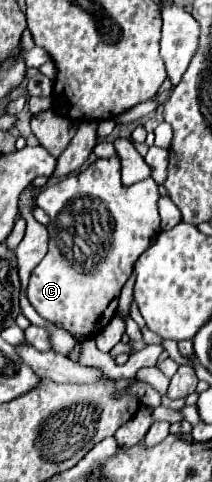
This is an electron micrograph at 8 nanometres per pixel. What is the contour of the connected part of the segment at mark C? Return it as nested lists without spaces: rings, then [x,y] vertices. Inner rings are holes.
[[[118,155],[110,159],[96,159],[86,171],[78,175],[68,175],[66,179],[44,187],[36,197],[36,203],[52,217],[52,223],[48,227],[50,243],[48,243],[46,257],[34,267],[28,283],[28,299],[32,307],[38,311],[38,315],[48,321],[56,321],[64,325],[68,331],[76,335],[96,335],[102,327],[106,327],[118,309],[120,289],[126,283],[126,279],[132,275],[132,263],[140,257],[142,251],[148,249],[152,237],[158,235],[158,227],[160,227],[158,199],[160,199],[160,189],[152,177],[142,179],[130,187],[124,187],[120,183]],[[90,205],[98,205],[98,207],[102,205],[104,213],[108,213],[106,245],[104,241],[94,237],[92,221],[96,221],[94,219],[96,213],[90,213]]]

